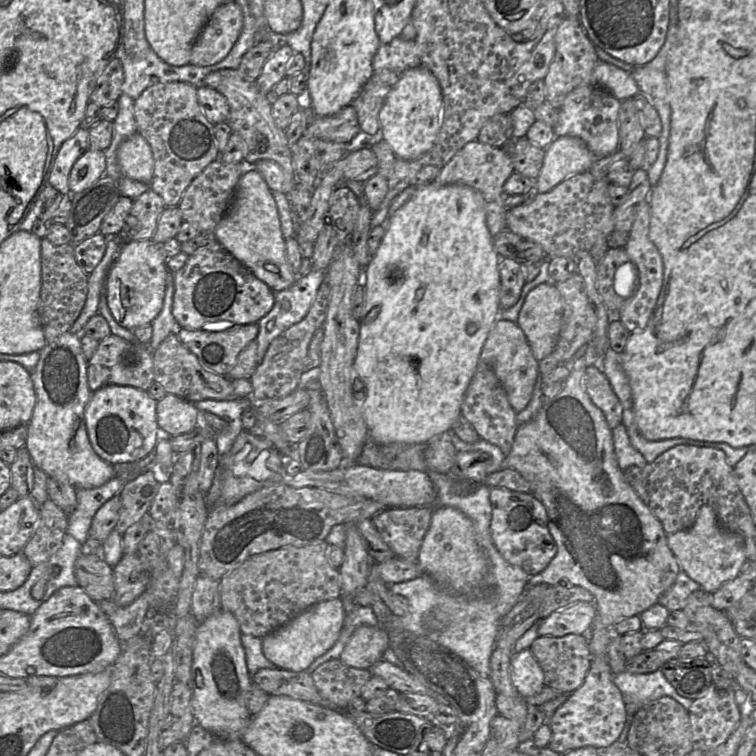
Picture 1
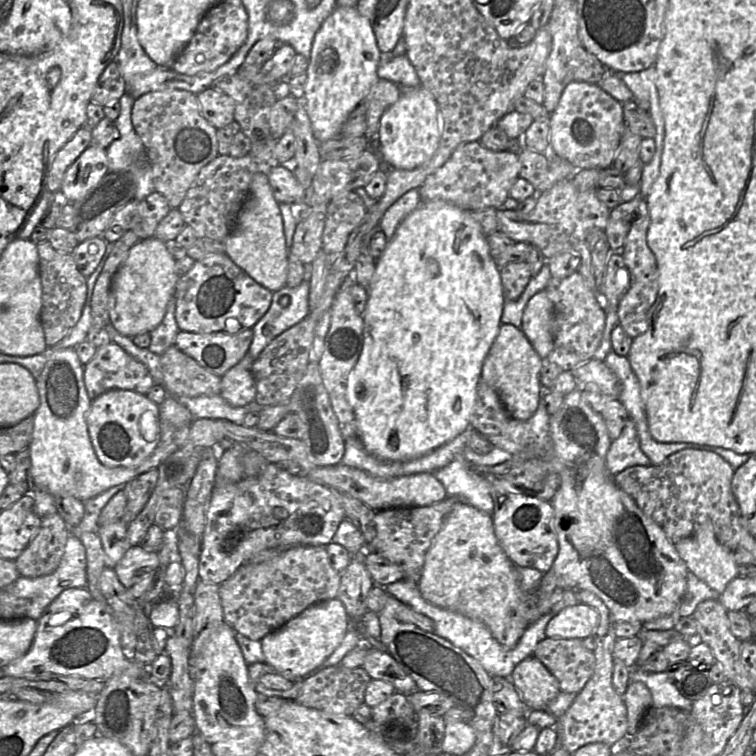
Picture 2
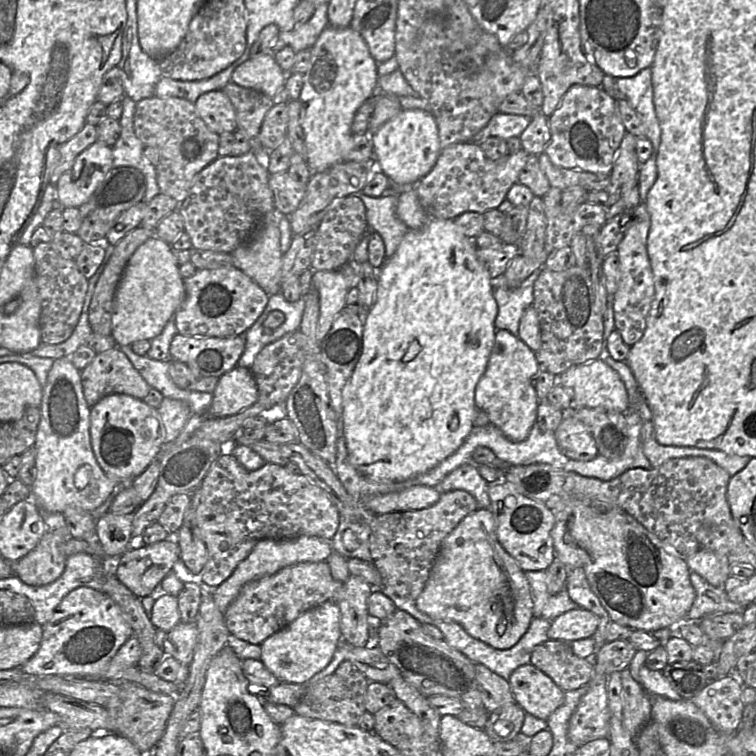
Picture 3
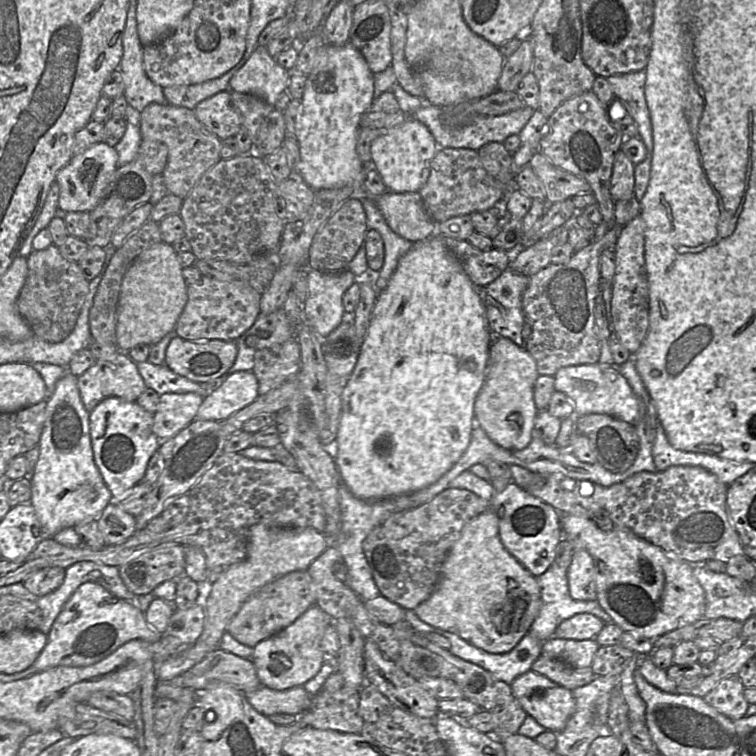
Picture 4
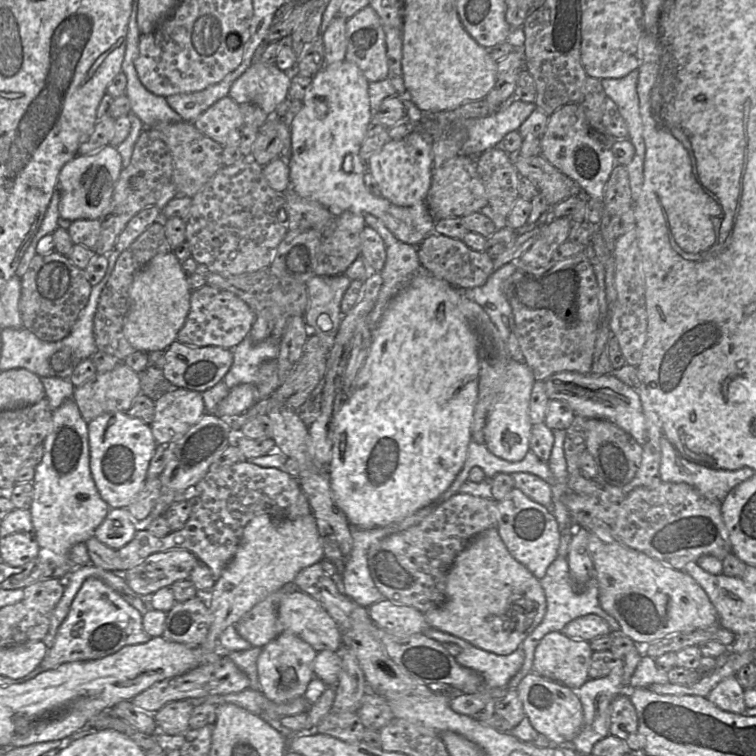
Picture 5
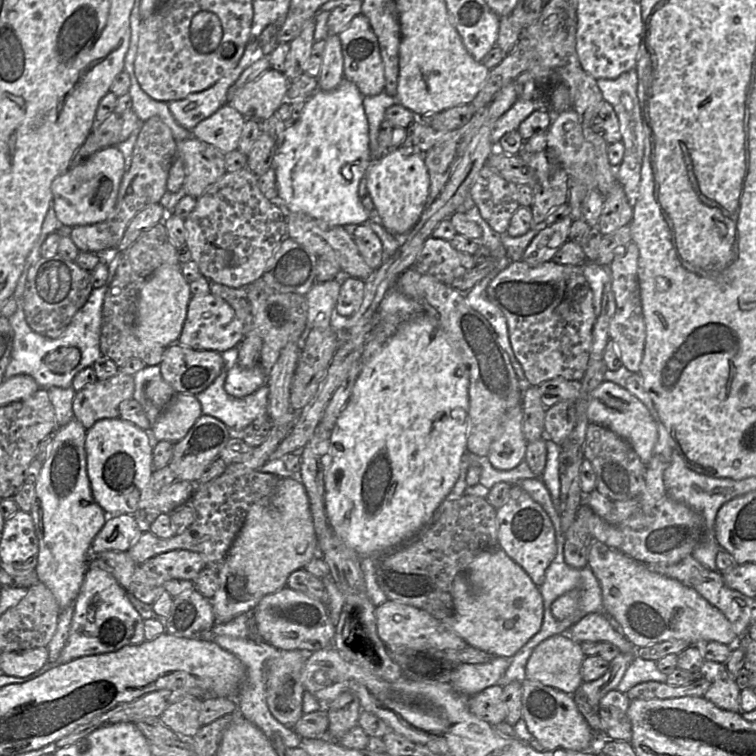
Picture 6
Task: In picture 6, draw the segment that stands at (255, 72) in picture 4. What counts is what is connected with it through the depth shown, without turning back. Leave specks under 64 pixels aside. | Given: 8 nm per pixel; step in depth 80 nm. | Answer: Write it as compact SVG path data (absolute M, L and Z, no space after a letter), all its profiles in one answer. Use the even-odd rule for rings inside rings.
M267 69L255 80L238 88L229 104L246 119L262 121L287 99L288 79L282 72Z

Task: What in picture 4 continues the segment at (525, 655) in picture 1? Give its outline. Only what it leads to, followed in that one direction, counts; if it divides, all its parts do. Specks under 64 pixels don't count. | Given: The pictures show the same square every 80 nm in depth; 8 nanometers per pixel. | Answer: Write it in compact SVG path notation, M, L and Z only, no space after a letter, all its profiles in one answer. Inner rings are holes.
M532 669L510 685L512 695L527 715L547 731L559 732L575 711L572 691L558 685Z

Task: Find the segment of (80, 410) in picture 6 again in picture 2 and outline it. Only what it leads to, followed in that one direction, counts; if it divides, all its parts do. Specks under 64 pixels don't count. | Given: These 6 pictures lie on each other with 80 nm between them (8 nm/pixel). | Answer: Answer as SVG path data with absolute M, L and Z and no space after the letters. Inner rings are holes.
M114 342L97 348L93 358L84 365L83 378L91 400L112 389L132 390L146 395L155 384L146 366Z

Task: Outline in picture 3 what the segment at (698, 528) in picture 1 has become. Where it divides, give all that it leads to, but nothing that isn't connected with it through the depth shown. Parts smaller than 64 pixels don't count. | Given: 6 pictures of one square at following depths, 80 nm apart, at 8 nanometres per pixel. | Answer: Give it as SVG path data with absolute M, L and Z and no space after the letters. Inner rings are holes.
M700 550L685 561L692 572L696 572L715 587L725 586L731 575L731 564L727 558L711 550Z

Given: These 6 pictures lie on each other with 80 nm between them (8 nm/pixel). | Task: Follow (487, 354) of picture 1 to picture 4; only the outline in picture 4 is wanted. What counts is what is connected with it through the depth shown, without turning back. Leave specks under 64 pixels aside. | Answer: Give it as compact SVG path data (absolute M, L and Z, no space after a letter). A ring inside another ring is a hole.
M494 337L490 346L485 380L475 399L474 414L476 425L481 427L494 443L506 450L522 450L532 439L532 430L538 413L533 397L538 375L536 362L524 346L518 346L506 337Z

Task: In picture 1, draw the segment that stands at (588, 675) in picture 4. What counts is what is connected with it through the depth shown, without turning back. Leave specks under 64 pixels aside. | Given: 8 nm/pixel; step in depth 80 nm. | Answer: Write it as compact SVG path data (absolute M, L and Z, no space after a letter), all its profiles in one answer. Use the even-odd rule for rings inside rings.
M568 634L563 637L538 637L530 646L531 652L544 673L544 684L560 694L571 694L579 688L591 667L592 653L588 635Z

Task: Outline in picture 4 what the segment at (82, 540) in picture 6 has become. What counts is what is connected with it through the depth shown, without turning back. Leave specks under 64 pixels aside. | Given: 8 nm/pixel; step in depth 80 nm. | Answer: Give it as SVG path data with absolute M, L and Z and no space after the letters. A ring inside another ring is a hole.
M68 371L66 376L58 380L53 393L46 399L46 402L46 419L38 445L40 454L30 479L30 503L35 509L45 537L53 538L63 528L74 527L84 520L97 519L112 501L112 494L94 462L89 430L89 412L81 400L77 377ZM91 491L97 492L97 497L94 500L88 498Z

